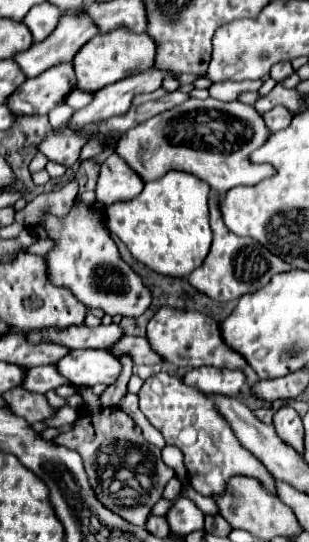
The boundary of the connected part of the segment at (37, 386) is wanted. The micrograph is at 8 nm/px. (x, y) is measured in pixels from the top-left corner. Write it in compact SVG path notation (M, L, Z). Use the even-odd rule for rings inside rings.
M45 365L45 367L27 369L27 375L25 375L21 387L27 387L27 391L33 391L33 393L47 393L49 389L55 389L65 383L69 383L69 381L61 379L55 365Z

